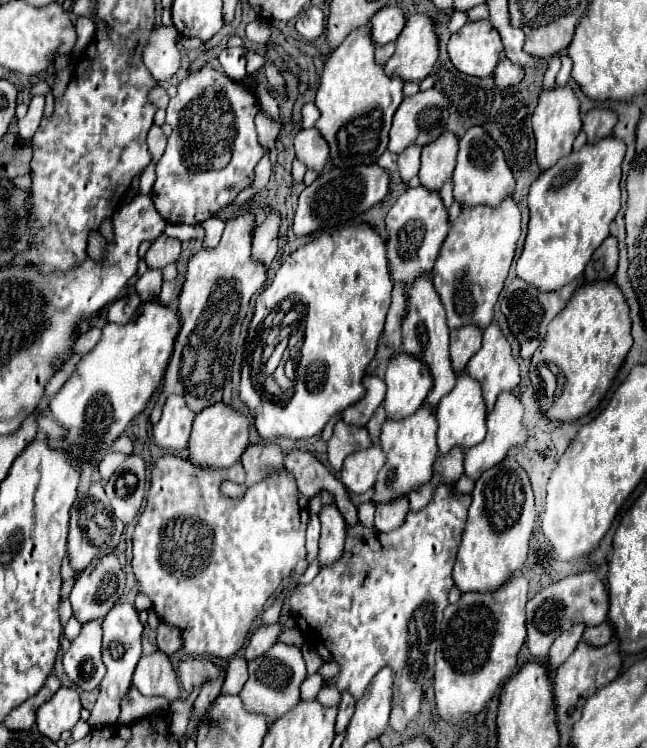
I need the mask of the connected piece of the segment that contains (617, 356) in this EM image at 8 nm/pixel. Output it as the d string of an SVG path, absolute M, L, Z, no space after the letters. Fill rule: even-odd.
M607 279L579 287L567 307L549 323L547 335L531 359L533 369L529 375L541 413L551 421L573 421L595 409L611 387L631 345L629 305L619 285L613 279ZM541 365L553 369L557 373L557 381L561 381L561 389L555 391L551 401L549 395L545 395L545 381L539 375Z

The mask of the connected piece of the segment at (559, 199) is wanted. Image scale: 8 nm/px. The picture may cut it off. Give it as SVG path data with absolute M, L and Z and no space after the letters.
M615 135L603 137L597 143L587 143L579 151L571 151L531 183L529 233L525 239L525 249L517 261L517 277L537 285L541 291L557 291L583 275L593 251L605 237L609 237L609 225L621 209L621 163L625 151L625 143Z

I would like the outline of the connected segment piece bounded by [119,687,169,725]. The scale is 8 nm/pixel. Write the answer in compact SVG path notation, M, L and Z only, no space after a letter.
M131 687L129 693L127 693L127 697L121 701L119 723L121 723L121 725L131 725L131 723L135 723L137 719L143 719L145 715L161 713L161 711L169 711L169 703L165 703L163 699L145 697L145 695L141 695L135 687Z

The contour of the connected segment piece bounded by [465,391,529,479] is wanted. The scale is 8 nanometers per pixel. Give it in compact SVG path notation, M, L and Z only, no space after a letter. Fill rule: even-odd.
M505 391L499 395L495 409L487 415L487 435L485 439L477 445L465 451L465 475L471 479L479 479L483 471L487 471L489 467L501 463L505 459L505 455L509 453L509 449L517 447L517 445L525 445L529 439L529 429L523 425L523 415L515 415L513 413L513 397L509 397L513 391Z

